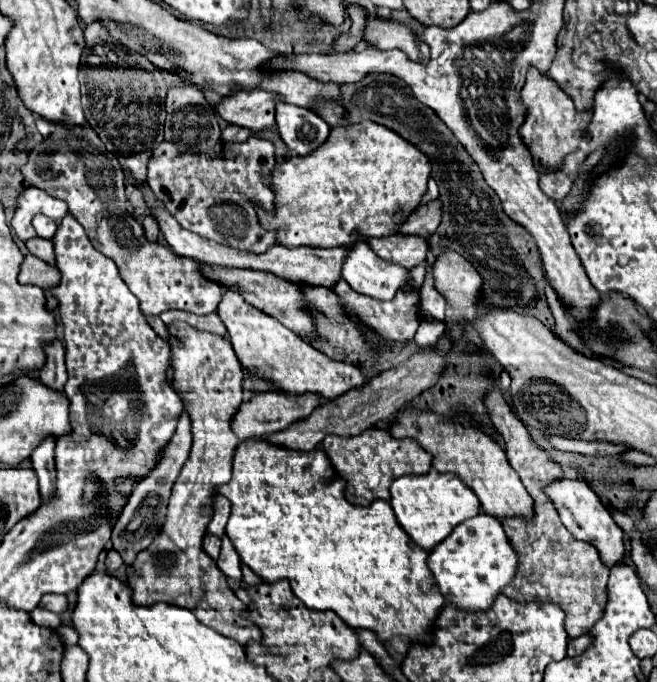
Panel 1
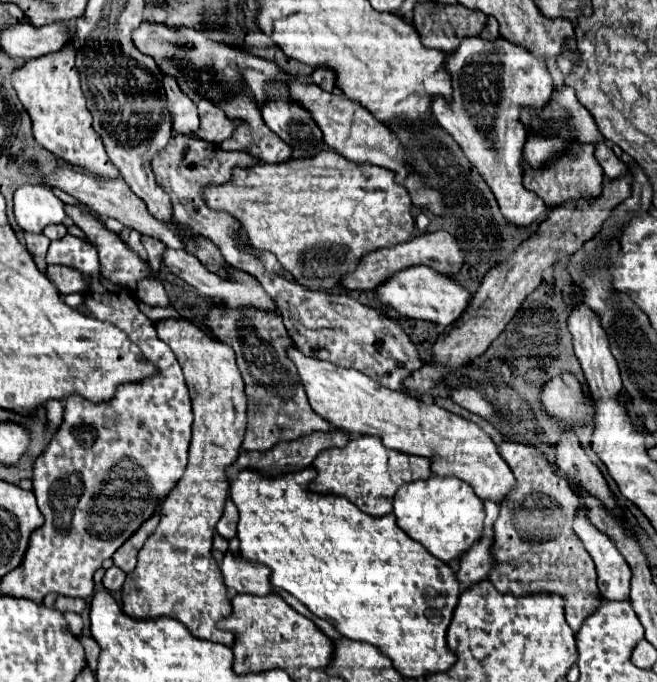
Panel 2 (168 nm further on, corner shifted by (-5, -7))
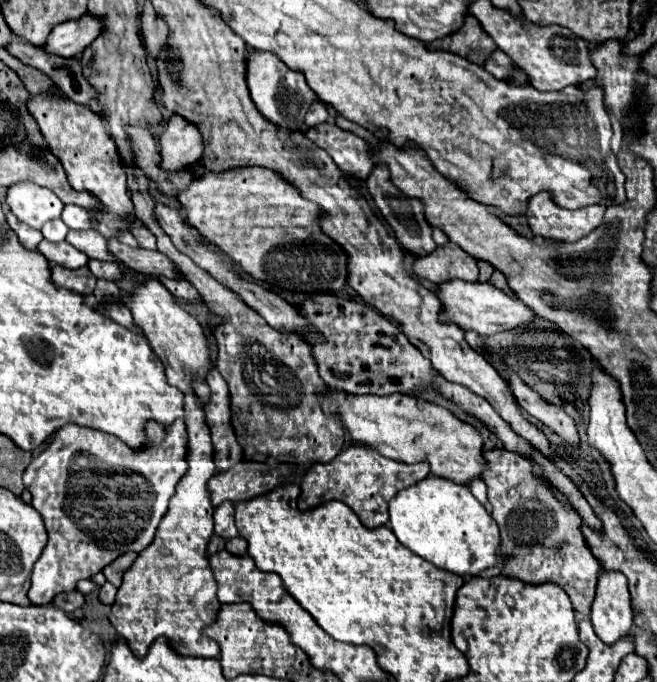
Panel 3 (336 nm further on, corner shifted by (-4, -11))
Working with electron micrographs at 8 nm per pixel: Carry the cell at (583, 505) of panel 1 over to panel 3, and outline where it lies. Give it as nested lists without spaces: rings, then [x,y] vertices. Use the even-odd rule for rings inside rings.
[[[600,573],[596,599],[592,603],[592,627],[596,635],[614,645],[632,631],[632,607],[628,595],[628,581],[620,573]]]

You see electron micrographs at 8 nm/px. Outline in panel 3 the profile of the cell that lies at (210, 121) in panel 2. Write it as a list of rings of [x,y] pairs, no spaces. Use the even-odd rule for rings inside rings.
[[[178,115],[168,119],[166,129],[160,135],[160,167],[164,171],[182,171],[198,161],[202,155],[200,131],[190,123],[184,123]]]

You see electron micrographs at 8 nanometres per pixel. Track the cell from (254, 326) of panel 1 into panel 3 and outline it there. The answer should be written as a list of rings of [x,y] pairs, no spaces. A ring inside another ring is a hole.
[[[330,389],[326,397],[320,397],[320,401],[324,403],[324,413],[336,415],[350,431],[354,441],[376,449],[380,455],[388,459],[402,463],[428,461],[434,475],[462,485],[478,477],[480,471],[484,469],[480,433],[472,425],[456,419],[444,407],[438,407],[434,403],[404,393],[394,393],[386,397],[376,395],[336,397],[334,389]]]

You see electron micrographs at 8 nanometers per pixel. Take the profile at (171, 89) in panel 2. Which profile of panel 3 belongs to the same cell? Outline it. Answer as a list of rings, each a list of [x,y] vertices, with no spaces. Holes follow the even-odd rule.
[[[144,3],[144,11],[142,11],[142,33],[148,45],[148,51],[152,51],[156,55],[156,51],[160,51],[160,47],[164,45],[164,39],[168,37],[168,25],[164,23],[164,19],[160,19],[152,7],[152,3]]]

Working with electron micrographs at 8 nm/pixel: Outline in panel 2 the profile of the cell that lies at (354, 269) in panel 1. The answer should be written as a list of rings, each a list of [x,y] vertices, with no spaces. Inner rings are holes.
[[[413,265],[409,269],[397,271],[397,275],[391,275],[385,279],[381,285],[373,289],[377,301],[385,307],[393,307],[397,313],[413,319],[423,319],[423,321],[437,321],[439,325],[447,327],[451,325],[469,305],[471,295],[453,279],[447,275],[435,273],[425,265]]]

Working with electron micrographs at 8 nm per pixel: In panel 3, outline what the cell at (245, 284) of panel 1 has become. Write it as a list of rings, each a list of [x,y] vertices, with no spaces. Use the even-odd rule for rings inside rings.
[[[110,239],[108,241],[108,253],[112,253],[116,257],[118,263],[122,263],[124,267],[142,273],[142,275],[152,275],[152,277],[180,277],[180,273],[176,271],[174,263],[158,253],[158,251],[148,251],[148,249],[132,249],[124,243],[118,243],[118,239]]]

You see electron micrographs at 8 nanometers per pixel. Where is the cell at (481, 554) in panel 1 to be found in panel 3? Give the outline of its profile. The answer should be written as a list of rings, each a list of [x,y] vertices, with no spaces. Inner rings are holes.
[[[475,478],[469,483],[469,488],[472,494],[482,503],[484,506],[488,503],[487,487],[481,478]]]

